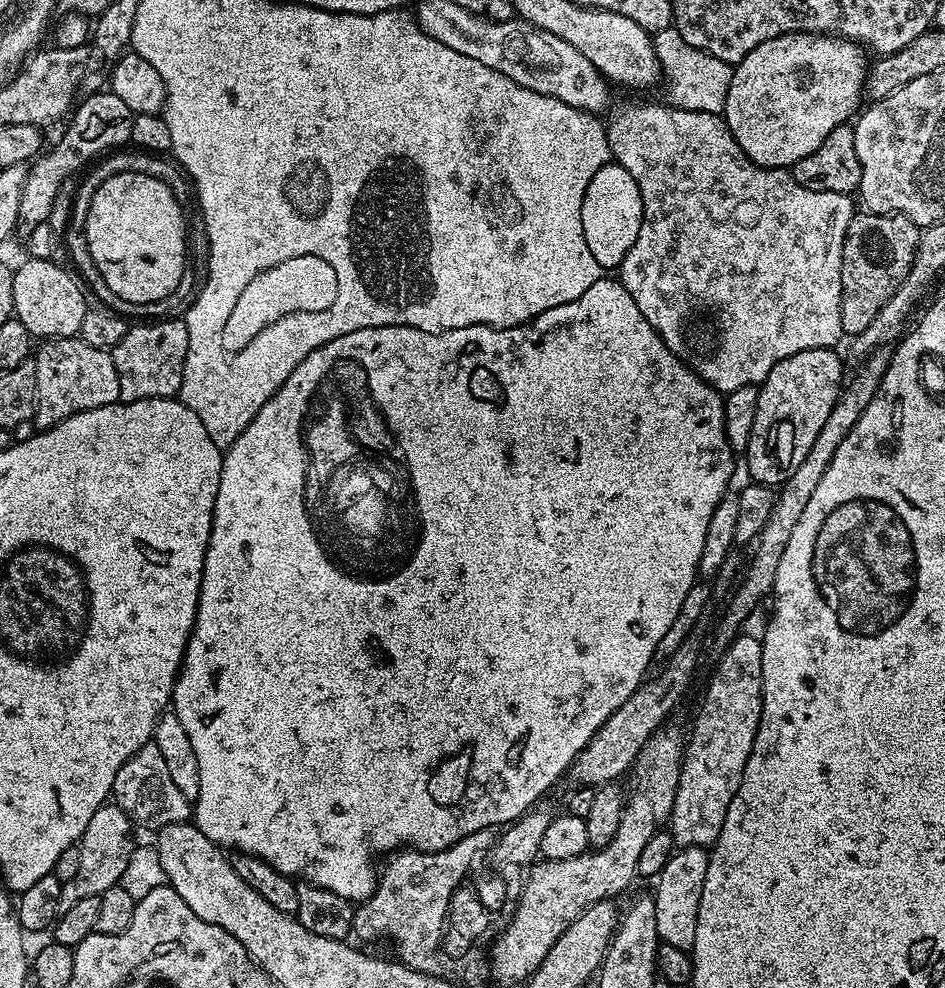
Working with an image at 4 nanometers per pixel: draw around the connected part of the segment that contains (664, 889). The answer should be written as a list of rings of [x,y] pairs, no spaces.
[[[680,848],[673,851],[666,866],[655,877],[654,891],[654,922],[658,922],[656,933],[660,935],[661,944],[669,944],[678,950],[691,953],[694,946],[694,930],[698,930],[698,902],[702,902],[702,886],[706,886],[706,870],[708,869],[709,853],[702,848]]]

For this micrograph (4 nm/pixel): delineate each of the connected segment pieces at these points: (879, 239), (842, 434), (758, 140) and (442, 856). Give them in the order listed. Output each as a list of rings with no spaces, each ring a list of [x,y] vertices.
[[[861,213],[853,215],[842,250],[842,330],[848,338],[866,330],[878,312],[892,304],[892,295],[901,291],[916,260],[921,233],[905,216]]]
[[[887,347],[878,348],[869,356],[863,357],[861,364],[864,365],[853,376],[851,373],[850,379],[843,385],[834,410],[830,410],[830,418],[826,418],[822,430],[818,430],[818,438],[814,438],[814,446],[810,446],[810,454],[802,458],[802,466],[798,466],[798,470],[790,474],[787,482],[779,485],[770,516],[754,541],[752,549],[756,549],[752,552],[752,562],[749,566],[747,563],[746,571],[743,573],[744,582],[733,600],[729,602],[728,610],[716,628],[717,649],[727,648],[737,636],[741,635],[743,628],[740,627],[743,626],[744,619],[755,610],[756,604],[769,599],[778,570],[778,562],[782,562],[782,550],[786,550],[786,542],[790,542],[790,534],[794,534],[794,526],[798,526],[798,518],[802,518],[802,510],[806,510],[806,502],[810,502],[810,494],[814,494],[818,482],[822,482],[822,474],[826,474],[838,446],[846,442],[846,434],[854,430],[854,422],[858,422],[866,406],[870,406],[874,394],[880,389],[880,380],[886,374],[889,359],[890,352]]]
[[[791,32],[754,46],[750,54],[740,59],[732,69],[722,119],[752,163],[759,168],[791,169],[793,164],[806,158],[806,154],[814,154],[814,150],[826,142],[830,130],[849,123],[850,118],[857,115],[870,69],[869,61],[864,61],[860,51],[859,43],[836,34]]]
[[[493,829],[478,830],[458,842],[454,842],[450,847],[442,849],[441,852],[417,852],[415,850],[404,850],[393,855],[388,865],[383,865],[378,876],[378,883],[372,895],[363,901],[356,908],[356,917],[352,923],[353,933],[364,940],[376,940],[379,936],[390,936],[396,943],[395,955],[409,968],[427,969],[428,959],[432,956],[432,951],[436,948],[436,943],[441,943],[442,933],[446,928],[448,919],[448,904],[456,895],[457,888],[465,883],[468,867],[472,864],[476,852],[491,853],[493,844],[498,839],[497,833]]]

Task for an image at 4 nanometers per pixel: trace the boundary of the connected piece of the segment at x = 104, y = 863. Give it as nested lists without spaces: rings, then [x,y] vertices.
[[[114,802],[103,804],[94,814],[94,818],[90,818],[90,826],[86,826],[78,841],[81,850],[78,870],[74,878],[60,886],[61,913],[67,914],[75,910],[83,900],[99,897],[100,893],[121,883],[128,857],[134,849],[134,842],[128,837],[132,828],[134,829],[133,821]]]

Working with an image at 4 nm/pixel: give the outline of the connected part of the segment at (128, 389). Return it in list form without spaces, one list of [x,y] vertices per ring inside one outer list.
[[[156,318],[148,323],[152,324],[133,323],[122,338],[122,342],[118,342],[118,346],[110,349],[114,370],[118,370],[120,400],[126,404],[135,400],[167,400],[175,397],[182,386],[188,349],[188,327],[180,318]]]

